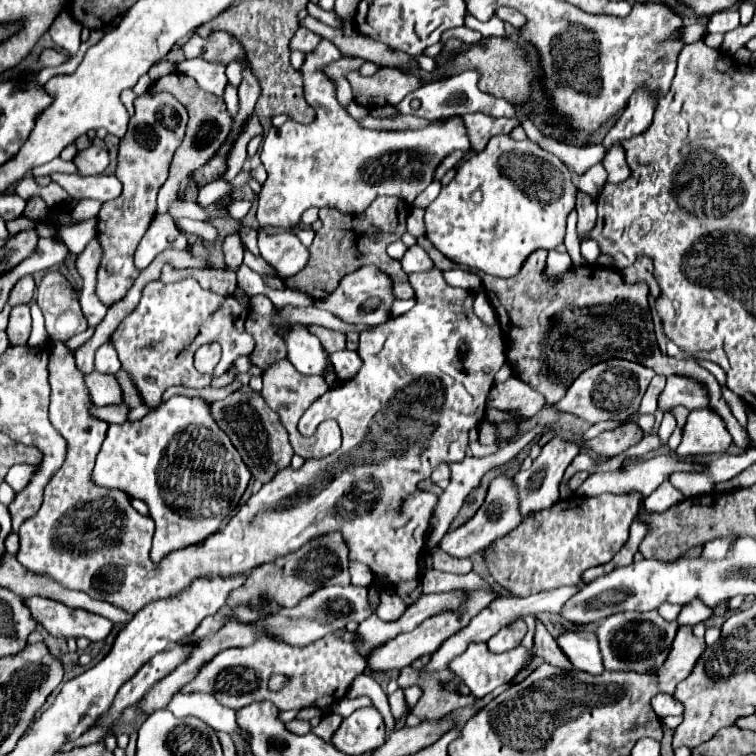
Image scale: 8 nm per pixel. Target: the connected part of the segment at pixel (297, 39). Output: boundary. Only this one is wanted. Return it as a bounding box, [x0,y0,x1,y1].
[291,28,321,52]

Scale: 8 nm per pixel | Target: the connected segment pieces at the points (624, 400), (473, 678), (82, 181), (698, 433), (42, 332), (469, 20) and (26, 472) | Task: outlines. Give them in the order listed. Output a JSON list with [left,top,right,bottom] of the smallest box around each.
[[551,358,655,424],[449,642,535,698],[51,173,121,202],[675,407,733,458],[27,303,50,347],[465,12,505,36],[5,464,35,492]]

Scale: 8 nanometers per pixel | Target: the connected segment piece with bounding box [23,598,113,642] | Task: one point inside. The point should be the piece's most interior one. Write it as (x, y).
(53, 616)

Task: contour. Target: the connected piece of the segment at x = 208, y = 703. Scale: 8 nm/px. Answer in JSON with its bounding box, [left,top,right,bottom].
[167,692,247,742]

